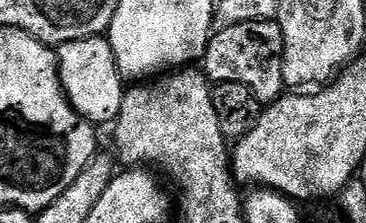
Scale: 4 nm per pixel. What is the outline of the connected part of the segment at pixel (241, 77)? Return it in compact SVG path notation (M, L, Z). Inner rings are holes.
M277 20L253 21L252 23L236 23L236 27L224 27L217 30L206 44L206 51L200 65L211 82L227 81L228 83L244 83L263 103L277 101L287 88L284 83L284 35Z

